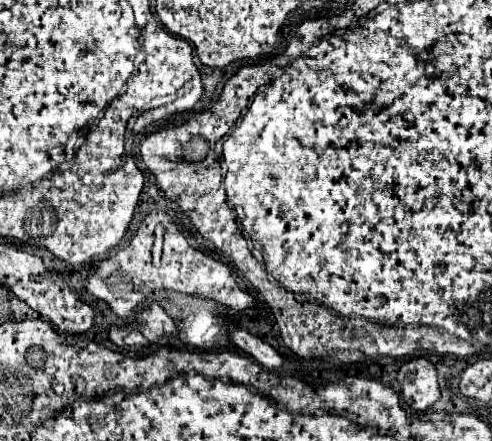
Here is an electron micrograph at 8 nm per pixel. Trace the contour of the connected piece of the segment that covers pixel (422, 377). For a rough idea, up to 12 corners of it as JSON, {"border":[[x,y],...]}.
{"border":[[425,357],[403,365],[407,405],[429,409],[441,396],[435,365]]}

